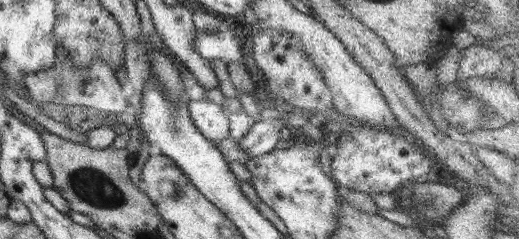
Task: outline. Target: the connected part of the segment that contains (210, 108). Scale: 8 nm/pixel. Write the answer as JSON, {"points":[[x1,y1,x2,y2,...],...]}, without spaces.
{"points":[[208,99,189,100,188,113,197,130,211,142,230,134,230,117,221,105]]}

